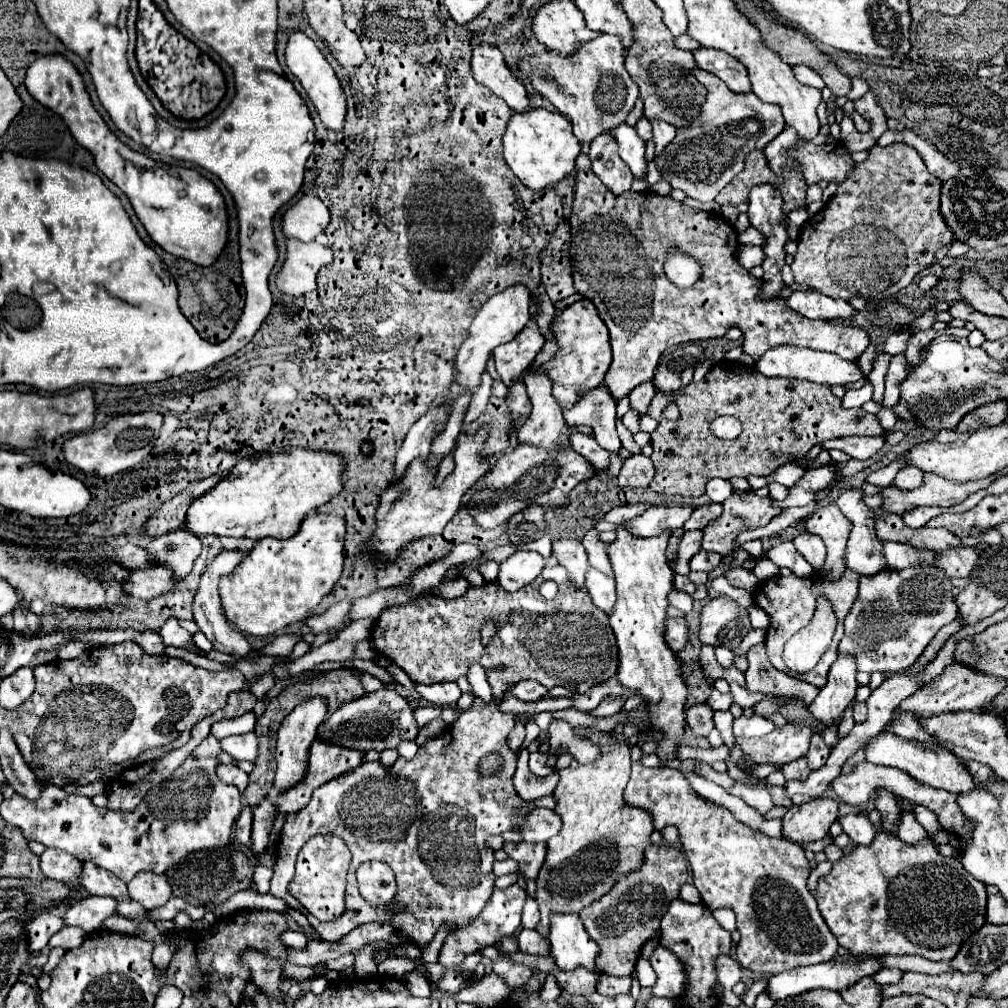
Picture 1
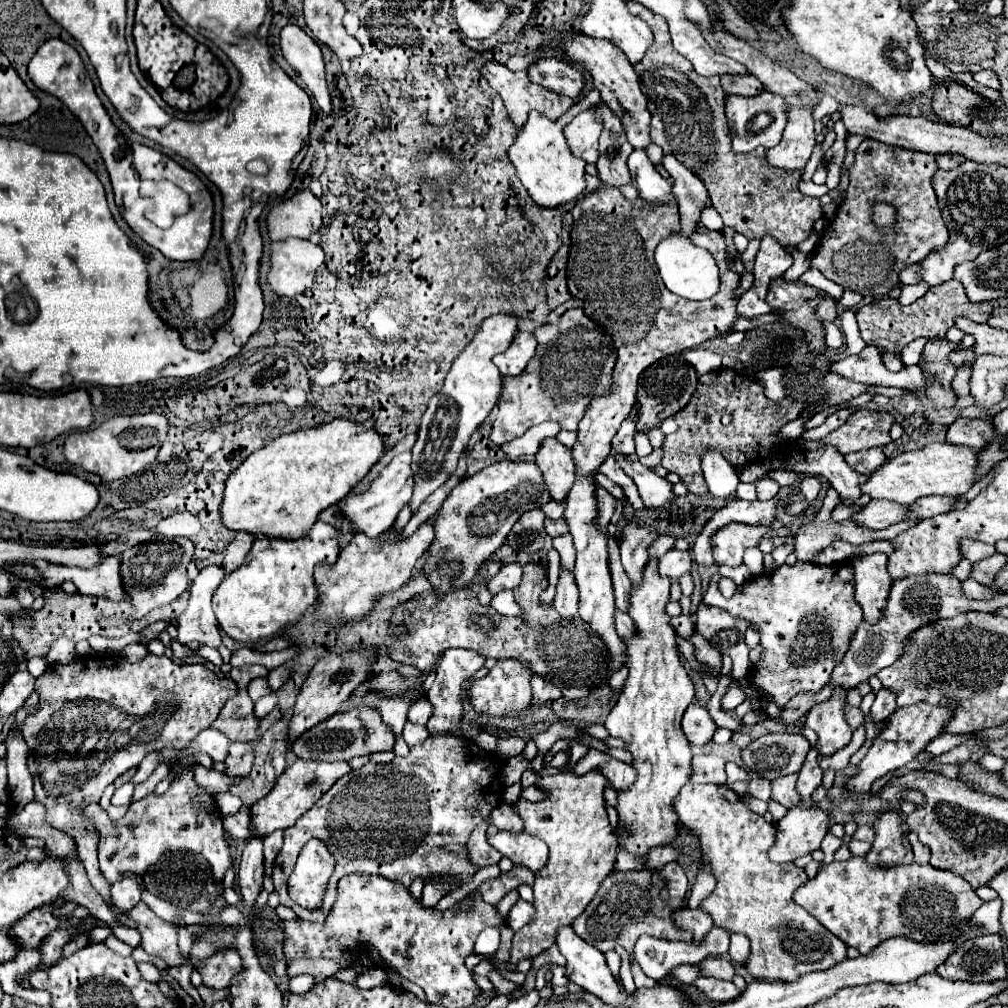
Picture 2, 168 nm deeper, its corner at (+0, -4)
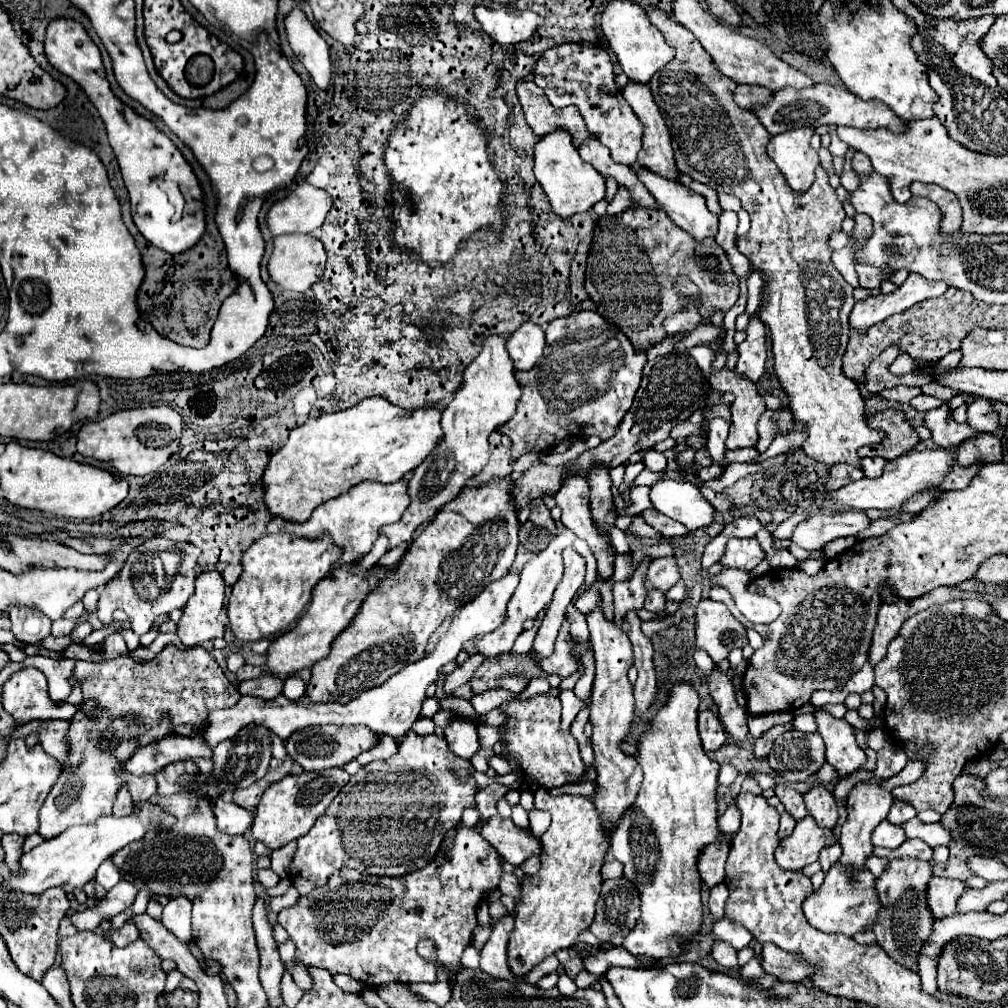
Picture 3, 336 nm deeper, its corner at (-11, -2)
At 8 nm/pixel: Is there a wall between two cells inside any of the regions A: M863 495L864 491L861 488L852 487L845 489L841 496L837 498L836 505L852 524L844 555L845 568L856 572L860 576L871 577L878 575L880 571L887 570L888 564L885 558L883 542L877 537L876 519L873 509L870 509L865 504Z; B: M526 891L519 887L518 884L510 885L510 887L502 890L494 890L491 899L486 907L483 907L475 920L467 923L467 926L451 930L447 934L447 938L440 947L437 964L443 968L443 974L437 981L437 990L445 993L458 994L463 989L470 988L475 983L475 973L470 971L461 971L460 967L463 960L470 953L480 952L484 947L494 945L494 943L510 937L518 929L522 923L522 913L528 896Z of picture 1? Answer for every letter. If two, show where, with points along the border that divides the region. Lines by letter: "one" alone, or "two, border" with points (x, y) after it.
A: one
B: one

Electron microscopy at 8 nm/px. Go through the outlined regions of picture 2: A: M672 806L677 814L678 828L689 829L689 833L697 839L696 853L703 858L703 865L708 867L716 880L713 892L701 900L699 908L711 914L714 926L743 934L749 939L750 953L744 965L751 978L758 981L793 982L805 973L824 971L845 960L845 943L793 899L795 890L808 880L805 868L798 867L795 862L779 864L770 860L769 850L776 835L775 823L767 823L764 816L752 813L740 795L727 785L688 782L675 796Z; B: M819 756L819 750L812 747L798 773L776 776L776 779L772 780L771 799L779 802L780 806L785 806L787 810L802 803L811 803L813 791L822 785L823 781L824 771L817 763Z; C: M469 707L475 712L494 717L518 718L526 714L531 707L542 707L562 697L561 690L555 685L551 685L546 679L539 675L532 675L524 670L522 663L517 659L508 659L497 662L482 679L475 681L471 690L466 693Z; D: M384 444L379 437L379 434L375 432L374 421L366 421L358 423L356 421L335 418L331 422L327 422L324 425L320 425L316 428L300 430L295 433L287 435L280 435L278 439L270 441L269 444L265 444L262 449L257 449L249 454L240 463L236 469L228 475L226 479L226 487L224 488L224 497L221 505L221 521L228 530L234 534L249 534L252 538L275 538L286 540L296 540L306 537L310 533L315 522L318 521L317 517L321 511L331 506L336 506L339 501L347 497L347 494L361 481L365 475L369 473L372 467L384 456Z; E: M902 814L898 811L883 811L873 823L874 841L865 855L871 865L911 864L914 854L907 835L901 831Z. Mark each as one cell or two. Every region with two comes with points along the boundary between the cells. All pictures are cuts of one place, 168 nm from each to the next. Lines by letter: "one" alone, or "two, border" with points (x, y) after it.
A: one
B: two, border (798, 773), (795, 785), (803, 802)
C: two, border (532, 675), (529, 683), (531, 687), (531, 704), (533, 706)
D: one
E: one

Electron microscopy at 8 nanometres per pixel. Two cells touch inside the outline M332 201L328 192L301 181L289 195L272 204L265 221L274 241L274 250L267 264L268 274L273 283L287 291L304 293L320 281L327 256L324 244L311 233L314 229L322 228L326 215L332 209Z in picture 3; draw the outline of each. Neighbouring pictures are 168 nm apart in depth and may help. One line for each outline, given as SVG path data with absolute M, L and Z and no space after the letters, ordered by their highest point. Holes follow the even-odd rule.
M301 181L289 195L272 204L265 221L273 237L311 234L314 229L322 228L332 209L332 201L328 192Z
M285 234L273 237L274 250L269 257L267 270L272 282L287 291L304 293L320 281L327 262L324 244L311 234Z

